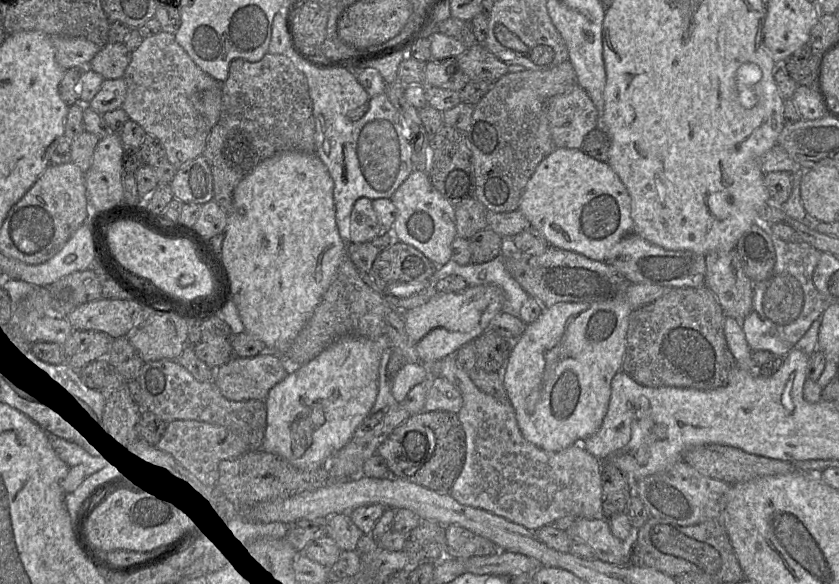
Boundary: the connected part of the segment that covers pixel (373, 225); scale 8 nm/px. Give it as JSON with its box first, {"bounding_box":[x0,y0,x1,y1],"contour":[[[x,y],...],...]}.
{"bounding_box":[350,197,384,242],"contour":[[[367,197],[358,198],[350,214],[350,241],[366,242],[384,231],[380,220]]]}

